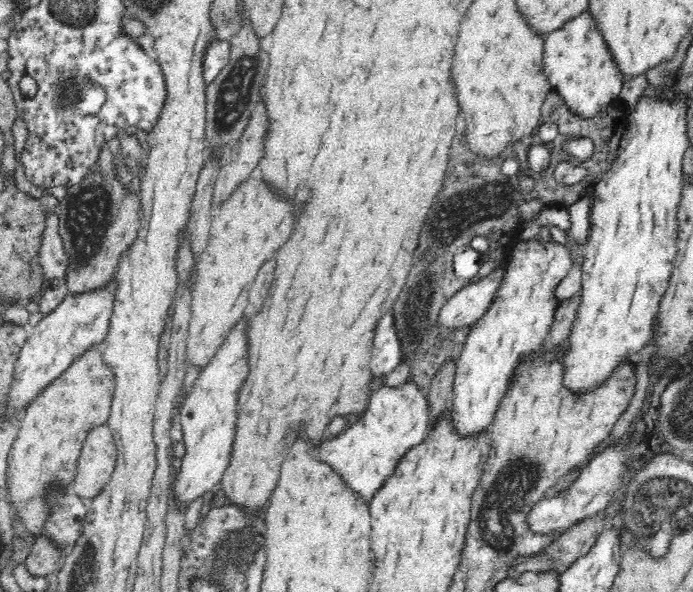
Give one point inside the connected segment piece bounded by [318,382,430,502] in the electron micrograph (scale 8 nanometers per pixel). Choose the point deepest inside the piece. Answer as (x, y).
(395, 421)

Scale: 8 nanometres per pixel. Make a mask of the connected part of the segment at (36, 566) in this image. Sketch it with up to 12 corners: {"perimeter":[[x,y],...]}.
{"perimeter":[[44,531],[25,566],[33,576],[62,568],[66,544]]}

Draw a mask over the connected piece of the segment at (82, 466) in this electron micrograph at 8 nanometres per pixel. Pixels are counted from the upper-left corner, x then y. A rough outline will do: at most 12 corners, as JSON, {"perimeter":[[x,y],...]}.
{"perimeter":[[107,420],[86,437],[71,492],[91,501],[110,482],[117,444]]}

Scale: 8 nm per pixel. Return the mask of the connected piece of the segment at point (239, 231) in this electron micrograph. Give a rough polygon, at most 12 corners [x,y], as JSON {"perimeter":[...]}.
{"perimeter":[[253,175],[214,214],[195,266],[187,366],[246,316],[290,208]]}

